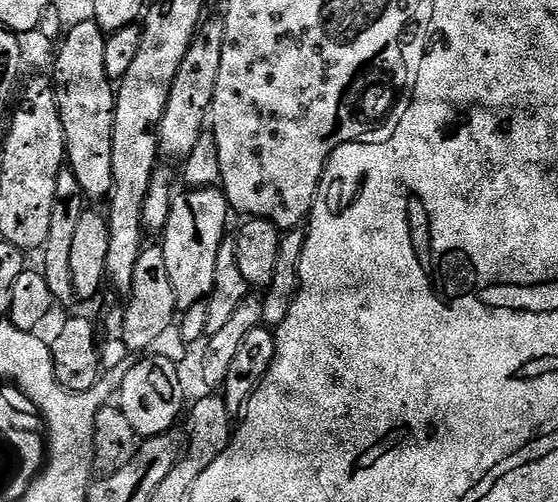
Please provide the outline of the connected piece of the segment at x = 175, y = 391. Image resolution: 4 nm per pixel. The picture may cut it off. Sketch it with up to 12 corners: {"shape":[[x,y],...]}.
{"shape":[[179,363],[131,365],[120,408],[143,439],[169,434],[182,410]]}

